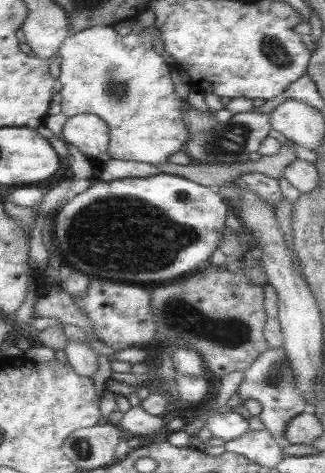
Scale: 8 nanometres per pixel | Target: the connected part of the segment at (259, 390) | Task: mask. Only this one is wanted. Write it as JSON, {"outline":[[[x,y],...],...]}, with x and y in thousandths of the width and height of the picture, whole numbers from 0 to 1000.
{"outline":[[[828,734],[822,742],[800,746],[766,776],[757,776],[748,784],[748,803],[738,805],[726,831],[745,844],[742,854],[757,844],[785,844],[797,848],[803,856],[803,871],[794,875],[797,890],[809,899],[812,909],[825,913],[843,928],[849,928],[865,945],[886,939],[874,928],[877,905],[889,894],[889,888],[920,873],[942,867],[942,852],[929,846],[929,839],[911,829],[898,803],[898,784],[883,767],[877,755],[877,740],[868,734]]]}

